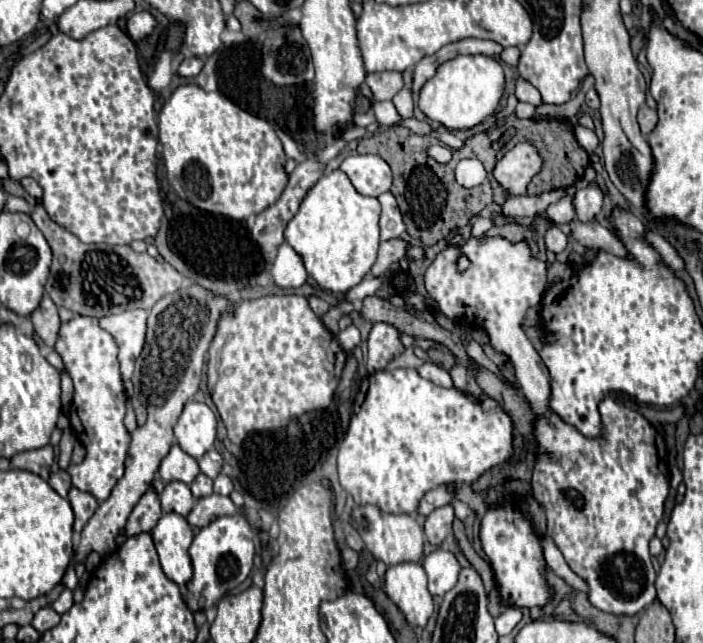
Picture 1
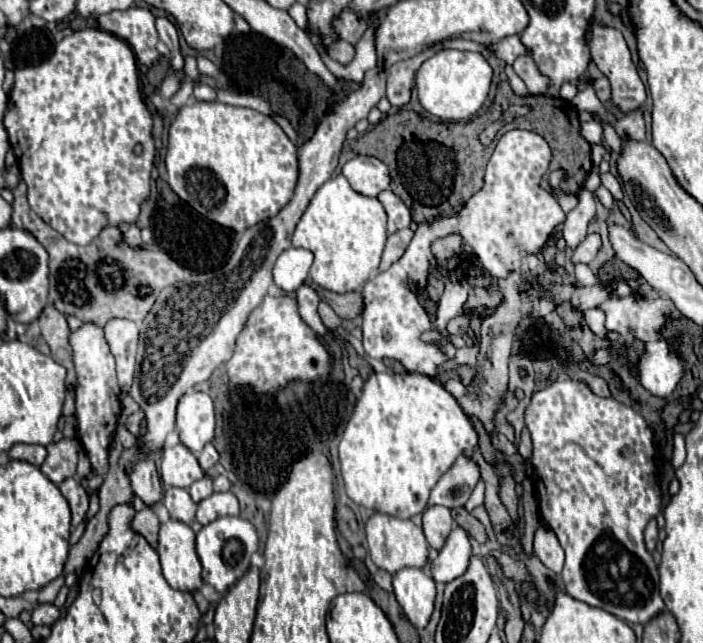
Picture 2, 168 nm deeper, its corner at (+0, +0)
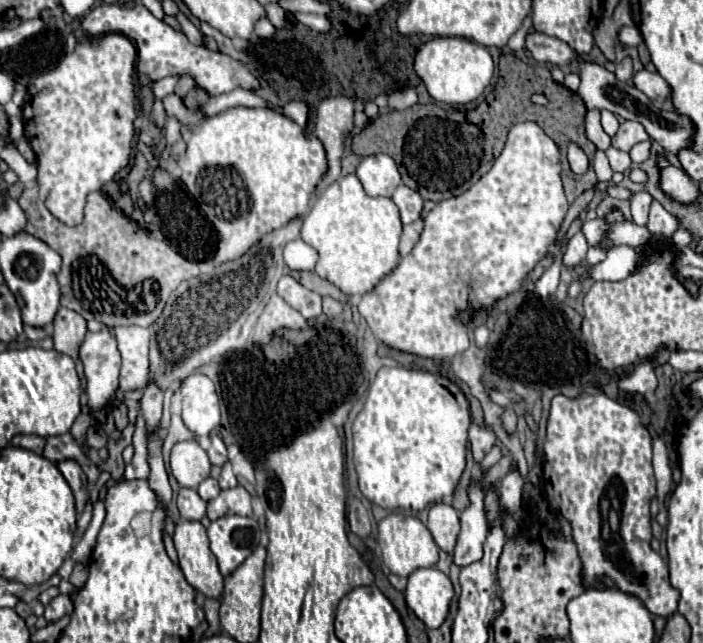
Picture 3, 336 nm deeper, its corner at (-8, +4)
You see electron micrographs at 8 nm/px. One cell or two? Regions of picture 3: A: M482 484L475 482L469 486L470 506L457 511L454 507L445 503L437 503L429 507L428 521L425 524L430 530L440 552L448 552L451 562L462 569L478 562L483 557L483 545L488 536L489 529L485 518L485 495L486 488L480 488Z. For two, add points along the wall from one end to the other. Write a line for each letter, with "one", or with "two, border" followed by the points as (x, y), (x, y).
A: two, border (459, 511), (458, 520), (460, 528), (455, 546), (449, 557)

